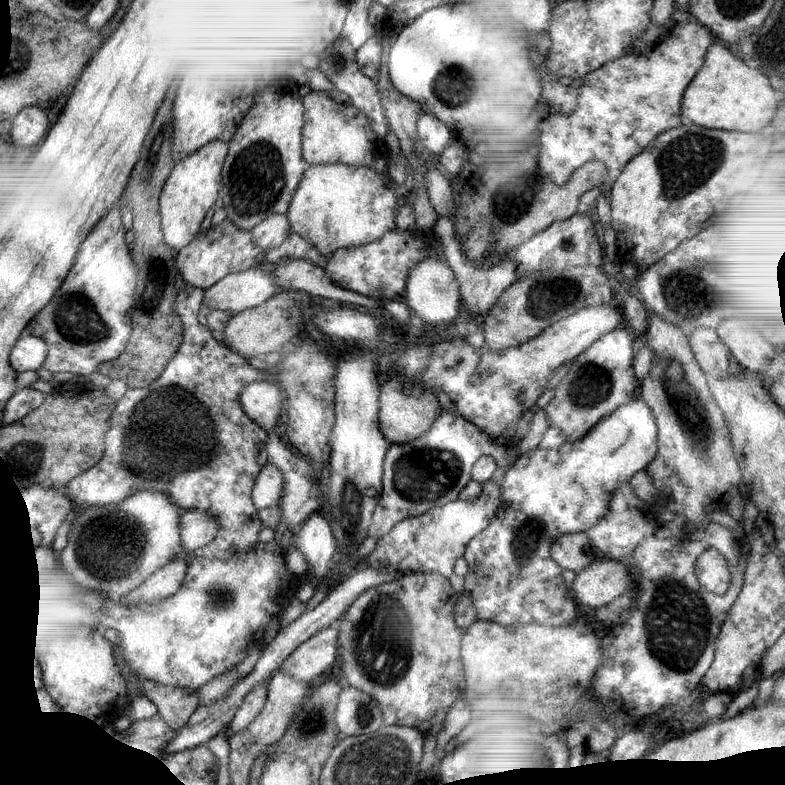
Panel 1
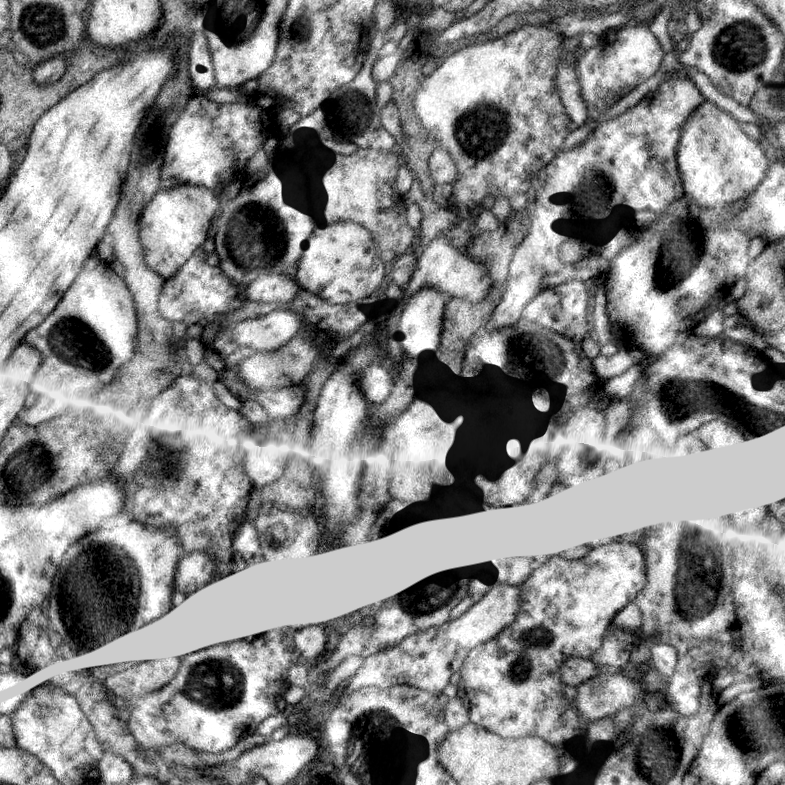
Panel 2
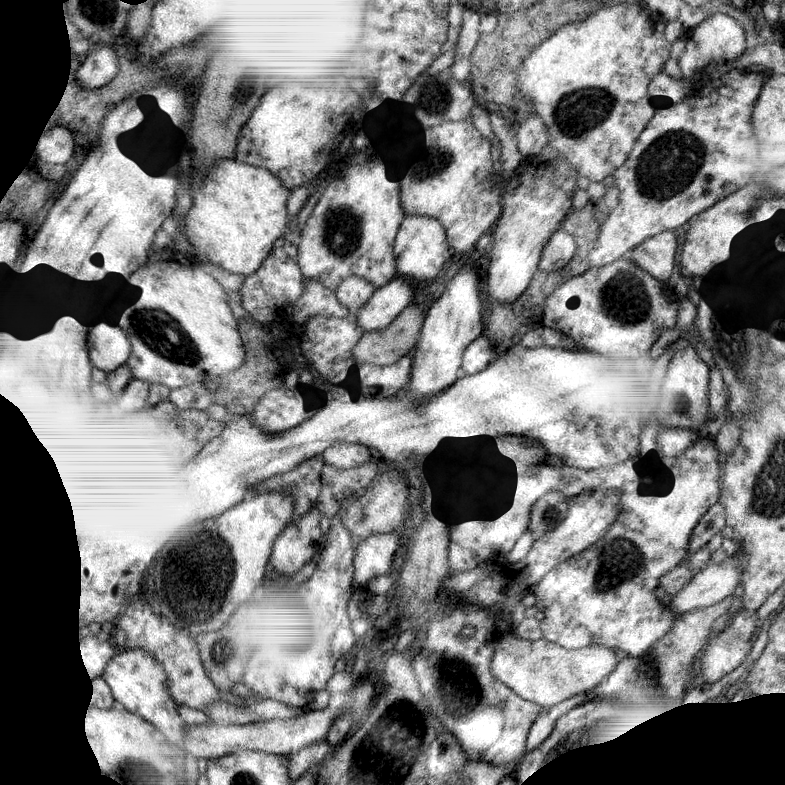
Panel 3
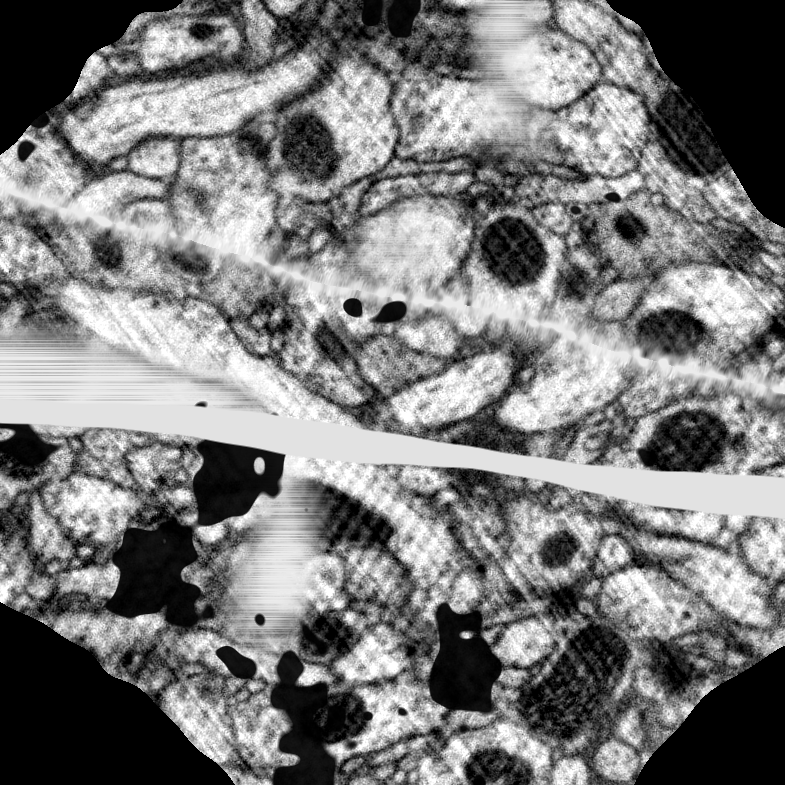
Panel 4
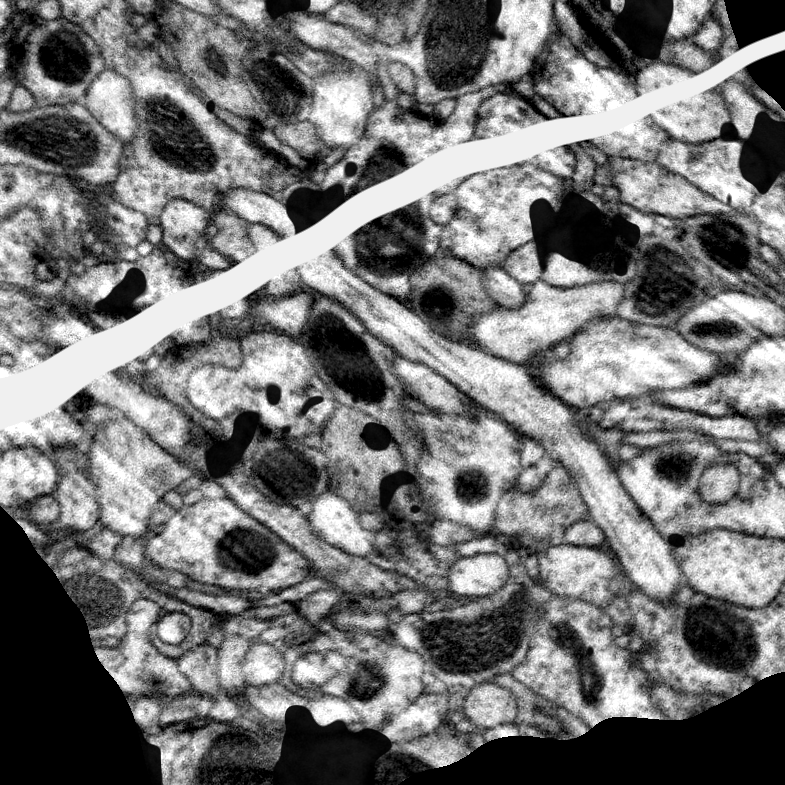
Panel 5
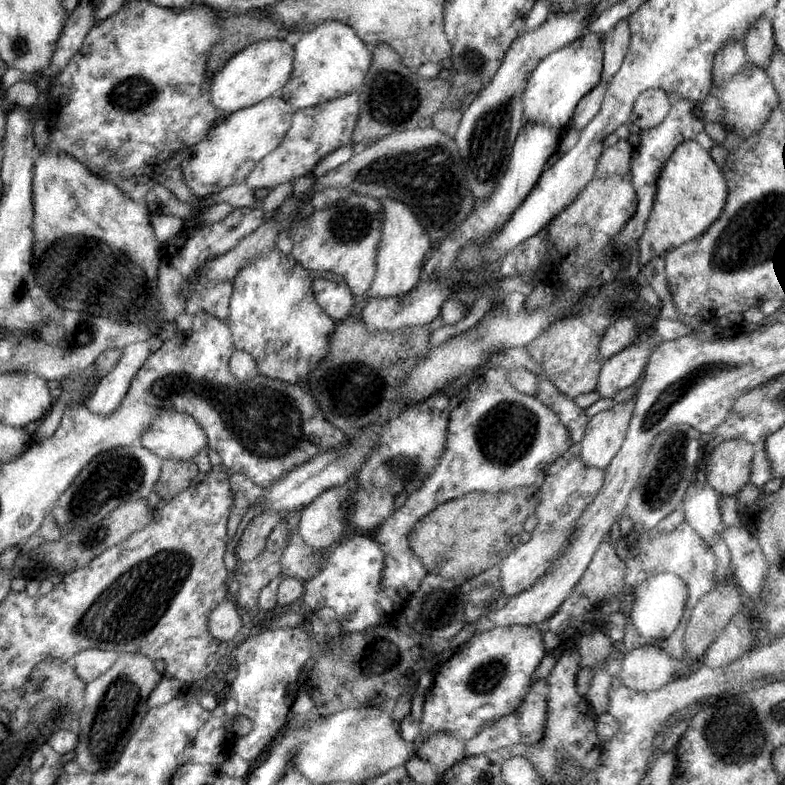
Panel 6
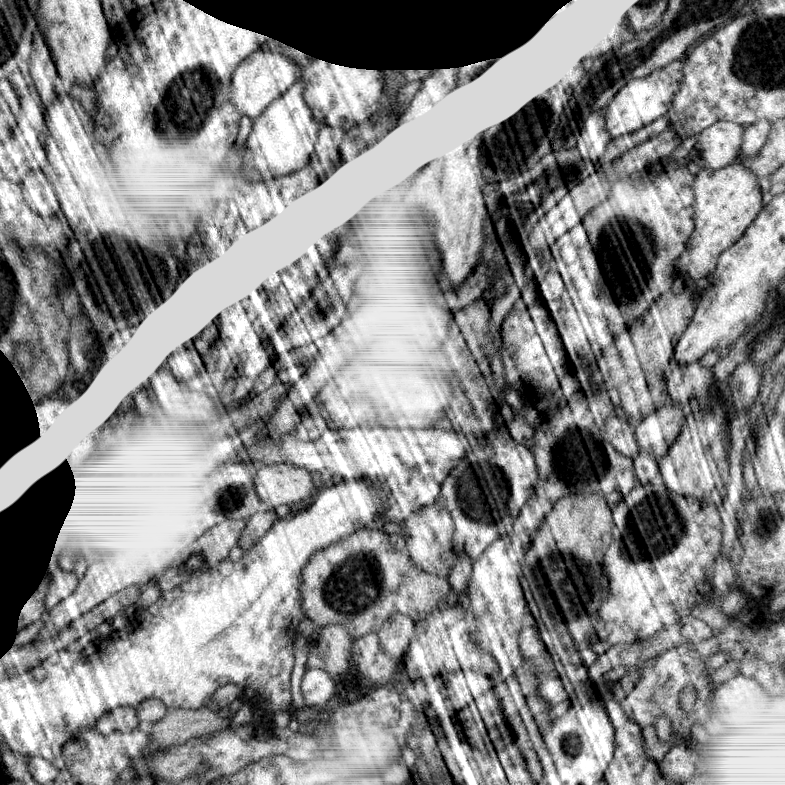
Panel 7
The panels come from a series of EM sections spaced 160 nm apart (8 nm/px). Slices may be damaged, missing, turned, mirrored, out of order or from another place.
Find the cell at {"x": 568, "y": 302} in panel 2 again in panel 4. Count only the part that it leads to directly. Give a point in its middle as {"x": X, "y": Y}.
{"x": 615, "y": 553}

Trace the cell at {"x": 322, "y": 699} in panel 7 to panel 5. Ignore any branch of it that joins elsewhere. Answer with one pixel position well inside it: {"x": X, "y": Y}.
{"x": 182, "y": 223}

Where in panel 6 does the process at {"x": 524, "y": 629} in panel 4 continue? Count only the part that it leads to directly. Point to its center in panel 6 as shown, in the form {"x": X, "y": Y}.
{"x": 604, "y": 437}

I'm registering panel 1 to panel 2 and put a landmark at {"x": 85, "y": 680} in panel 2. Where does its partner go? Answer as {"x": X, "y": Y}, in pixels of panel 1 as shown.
{"x": 95, "y": 606}

